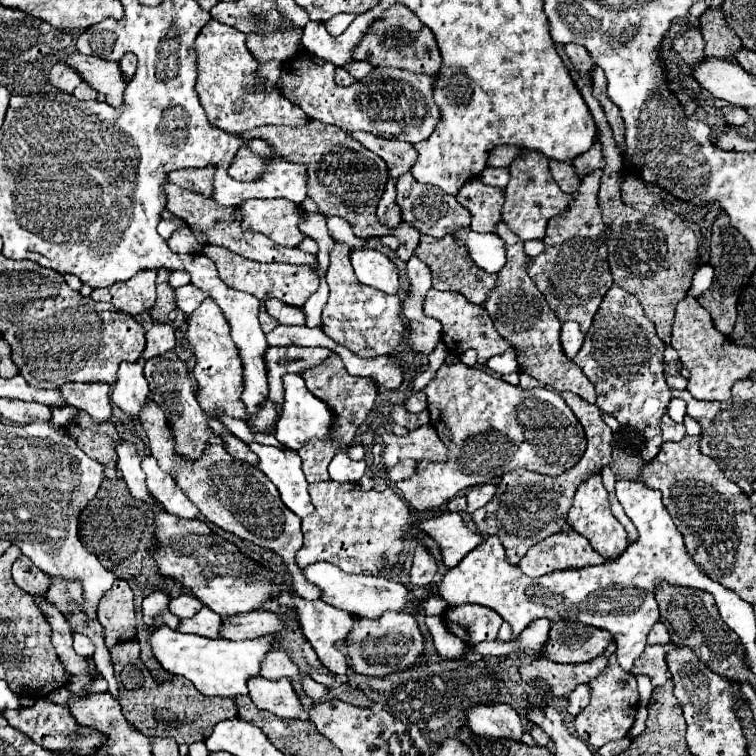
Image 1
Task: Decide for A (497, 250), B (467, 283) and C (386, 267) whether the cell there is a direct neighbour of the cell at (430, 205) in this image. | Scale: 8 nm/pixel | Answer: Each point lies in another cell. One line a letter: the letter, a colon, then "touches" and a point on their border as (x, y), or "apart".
A: touches (462, 229)
B: touches (435, 236)
C: apart

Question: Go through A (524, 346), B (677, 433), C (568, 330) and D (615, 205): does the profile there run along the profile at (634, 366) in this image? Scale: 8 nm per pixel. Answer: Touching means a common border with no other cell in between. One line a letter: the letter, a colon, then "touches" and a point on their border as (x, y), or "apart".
A: touches (588, 378)
B: touches (660, 422)
C: touches (580, 347)
D: touches (642, 310)

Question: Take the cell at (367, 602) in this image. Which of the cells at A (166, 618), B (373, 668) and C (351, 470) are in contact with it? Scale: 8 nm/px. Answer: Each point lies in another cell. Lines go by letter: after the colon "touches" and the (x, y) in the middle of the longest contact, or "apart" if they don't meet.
A: apart
B: touches (384, 613)
C: apart

